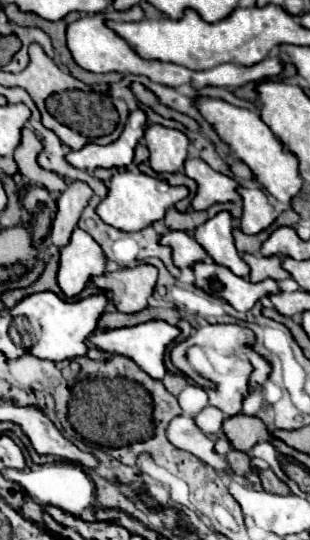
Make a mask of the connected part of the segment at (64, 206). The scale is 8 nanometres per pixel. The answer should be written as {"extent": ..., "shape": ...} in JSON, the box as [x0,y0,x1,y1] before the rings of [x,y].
{"extent":[50,181,92,247],"shape":[[[76,181],[72,185],[68,185],[68,189],[64,193],[60,193],[58,197],[58,211],[52,223],[52,231],[50,231],[50,239],[54,245],[64,247],[70,243],[70,235],[76,229],[76,223],[86,207],[86,203],[92,197],[92,189],[82,183]]]}

